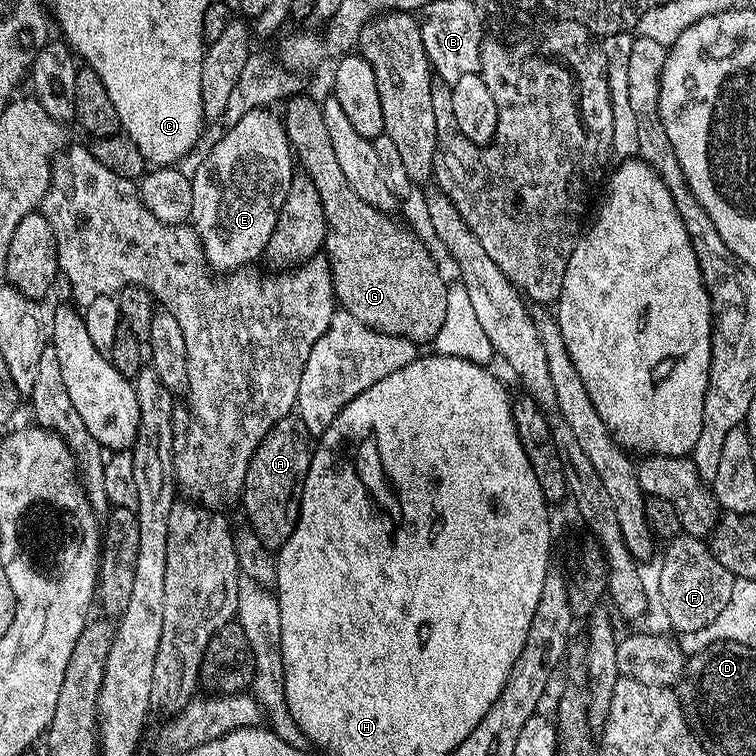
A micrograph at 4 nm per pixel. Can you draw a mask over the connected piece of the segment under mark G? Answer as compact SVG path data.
M296 96L282 111L284 129L288 135L288 143L292 145L303 171L318 186L318 198L322 198L322 210L326 214L326 239L323 247L326 259L332 265L332 285L341 309L358 318L358 321L375 331L390 335L400 335L410 339L417 346L431 345L438 330L446 319L447 292L449 285L444 284L444 276L436 265L428 248L408 228L403 228L395 219L395 215L374 210L370 202L362 202L354 190L350 190L350 182L346 182L342 170L338 166L338 158L334 158L334 146L330 146L330 134L326 134L326 122L322 122L322 110L317 101L308 96Z

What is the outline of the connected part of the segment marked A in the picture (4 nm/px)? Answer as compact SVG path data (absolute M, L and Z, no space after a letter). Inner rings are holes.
M296 414L282 418L267 432L247 468L242 493L250 529L255 528L256 524L288 524L288 516L292 516L292 508L295 507L288 496L296 491L296 480L309 473L304 464L310 464L313 451L307 428Z

